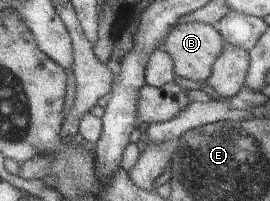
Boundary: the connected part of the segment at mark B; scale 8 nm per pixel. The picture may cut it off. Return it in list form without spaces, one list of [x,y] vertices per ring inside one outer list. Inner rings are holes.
[[[198,22],[175,24],[163,44],[163,51],[169,55],[173,63],[174,77],[181,77],[187,81],[205,82],[211,74],[211,67],[215,57],[221,54],[224,42],[221,40],[219,33],[211,26]]]

